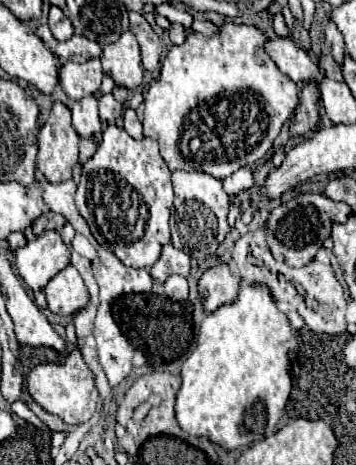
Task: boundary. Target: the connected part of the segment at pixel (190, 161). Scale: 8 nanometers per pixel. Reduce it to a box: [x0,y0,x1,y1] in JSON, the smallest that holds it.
[143,22,299,178]

